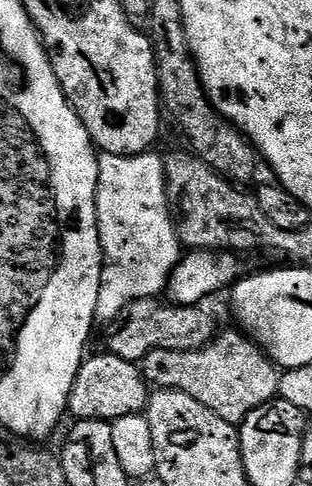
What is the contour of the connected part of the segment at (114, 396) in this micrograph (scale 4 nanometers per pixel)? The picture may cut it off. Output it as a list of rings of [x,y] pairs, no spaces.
[[[101,351],[97,357],[89,356],[80,364],[80,370],[68,400],[68,413],[81,421],[111,423],[131,413],[143,414],[147,410],[149,396],[150,386],[145,381],[139,364],[118,359],[118,355]]]

